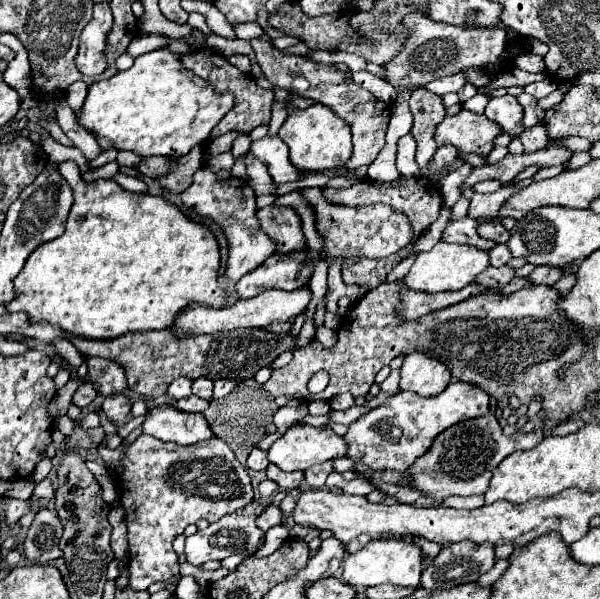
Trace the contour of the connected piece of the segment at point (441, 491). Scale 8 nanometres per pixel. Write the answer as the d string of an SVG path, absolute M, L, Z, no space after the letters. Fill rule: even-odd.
M488 412L482 418L472 418L466 422L458 422L446 432L440 432L430 450L420 456L406 472L364 472L364 478L372 486L380 484L398 484L398 480L406 480L406 474L414 476L414 484L410 488L422 492L424 496L432 500L442 500L446 496L470 496L470 494L484 494L488 490L488 484L492 480L494 468L512 452L518 450L530 450L544 438L542 430L532 430L528 434L516 432L512 436L506 436L492 412Z

